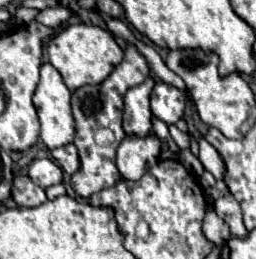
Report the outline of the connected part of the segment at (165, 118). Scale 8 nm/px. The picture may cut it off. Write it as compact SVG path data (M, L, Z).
M160 80L156 82L150 94L150 108L156 118L160 118L166 124L176 124L176 120L180 120L184 114L184 106L186 98L178 88Z

